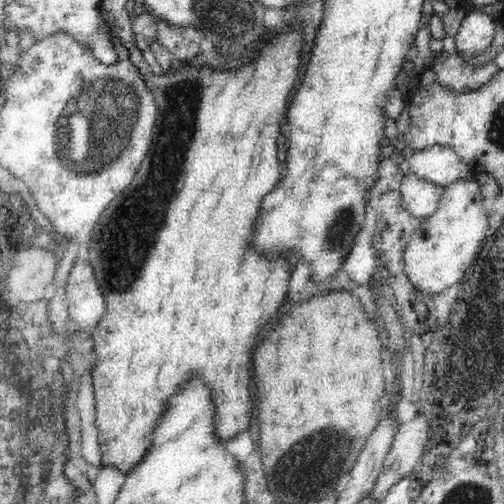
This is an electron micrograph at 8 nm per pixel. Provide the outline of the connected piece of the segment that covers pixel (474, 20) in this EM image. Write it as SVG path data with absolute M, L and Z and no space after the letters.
M468 12L456 32L455 45L465 56L476 56L492 46L497 21L486 13Z

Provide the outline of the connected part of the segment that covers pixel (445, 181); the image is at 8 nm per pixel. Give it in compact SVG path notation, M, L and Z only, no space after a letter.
M434 145L413 152L403 165L404 174L415 174L419 180L444 188L460 179L461 161L452 146Z

